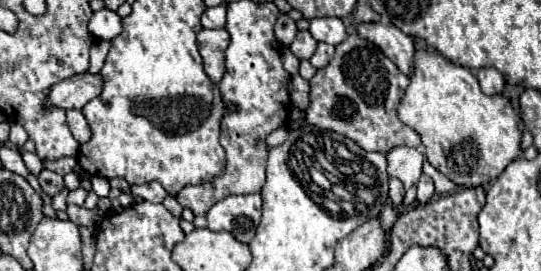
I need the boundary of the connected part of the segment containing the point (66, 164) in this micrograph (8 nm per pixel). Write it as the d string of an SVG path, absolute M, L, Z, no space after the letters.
M53 160L53 162L45 162L45 168L57 172L61 176L65 176L65 174L69 174L75 168L75 160Z

